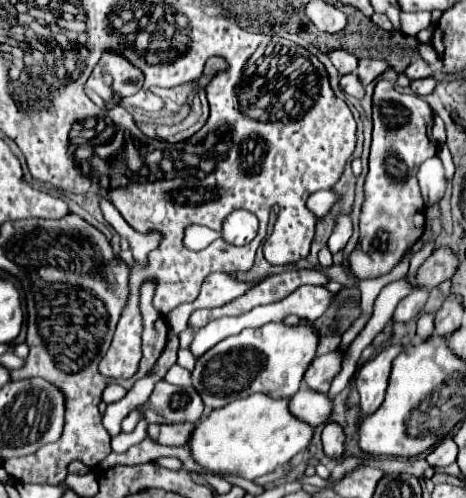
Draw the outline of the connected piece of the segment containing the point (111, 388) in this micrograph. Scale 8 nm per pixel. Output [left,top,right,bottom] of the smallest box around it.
[102,383,126,405]

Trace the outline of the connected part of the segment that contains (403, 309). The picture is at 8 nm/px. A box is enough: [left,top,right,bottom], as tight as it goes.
[394,289,428,323]

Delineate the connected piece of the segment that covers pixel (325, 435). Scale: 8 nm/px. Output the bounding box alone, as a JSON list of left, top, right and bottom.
[322,423,344,457]

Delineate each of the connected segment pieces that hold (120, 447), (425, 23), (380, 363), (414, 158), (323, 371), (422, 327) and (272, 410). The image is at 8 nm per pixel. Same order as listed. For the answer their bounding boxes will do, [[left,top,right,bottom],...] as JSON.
[[111,420,148,452],[402,11,430,35],[356,343,404,415],[348,81,438,279],[304,351,344,393],[418,315,434,341],[188,393,314,481]]

